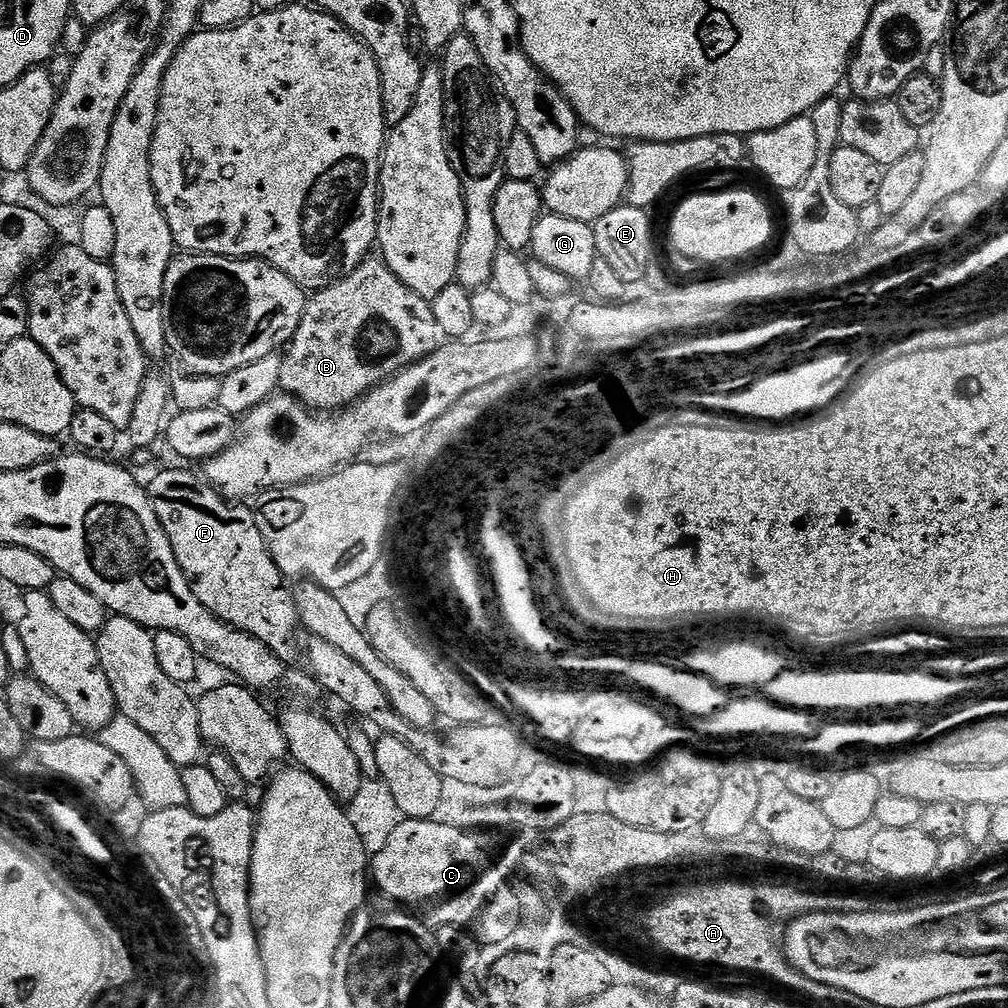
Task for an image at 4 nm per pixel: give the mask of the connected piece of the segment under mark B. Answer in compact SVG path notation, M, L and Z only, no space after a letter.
M380 258L363 260L349 276L311 293L305 303L302 322L282 356L280 388L295 396L307 408L325 414L347 409L361 396L404 368L418 363L436 351L445 339L444 331L434 318L431 303L403 284Z

